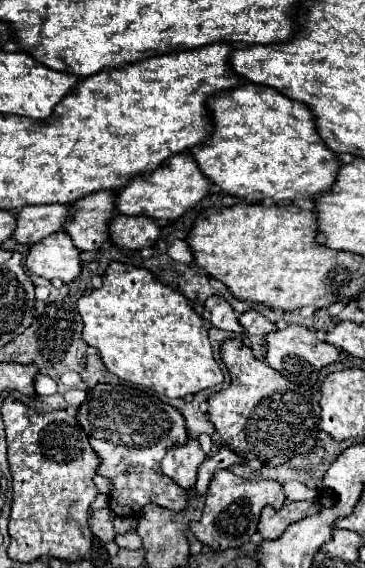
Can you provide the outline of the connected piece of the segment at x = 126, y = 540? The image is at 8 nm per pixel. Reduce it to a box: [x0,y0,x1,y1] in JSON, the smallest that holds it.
[114,529,142,550]

